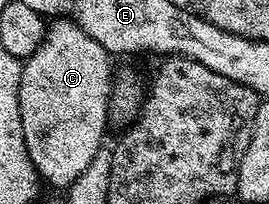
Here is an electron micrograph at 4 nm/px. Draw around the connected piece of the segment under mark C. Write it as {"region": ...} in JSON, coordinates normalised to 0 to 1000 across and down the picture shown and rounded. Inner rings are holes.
{"region":[[[234,78],[171,132],[160,201],[82,309],[86,368],[71,382],[71,564],[86,613],[86,701],[100,711],[100,755],[130,809],[141,868],[164,897],[260,922],[331,824],[331,804],[372,750],[383,652],[405,623],[398,510],[413,495],[413,407],[420,397],[416,289],[390,235],[346,196],[260,83]]]}

